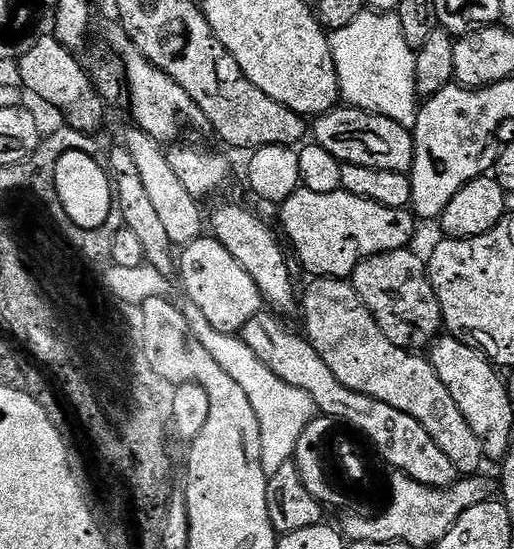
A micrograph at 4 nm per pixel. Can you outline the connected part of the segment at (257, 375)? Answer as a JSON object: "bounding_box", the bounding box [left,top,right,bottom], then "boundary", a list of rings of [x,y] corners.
{"bounding_box":[225,348,317,477],"boundary":[[[244,348],[243,365],[225,364],[225,375],[230,375],[239,386],[245,390],[245,396],[249,398],[249,403],[253,406],[253,411],[257,415],[257,423],[261,427],[261,467],[268,477],[277,475],[277,470],[285,463],[293,460],[297,451],[297,439],[305,432],[305,427],[317,415],[317,410],[313,399],[305,395],[305,391],[297,391],[297,387],[289,387],[285,379],[277,379],[253,351]]]}

